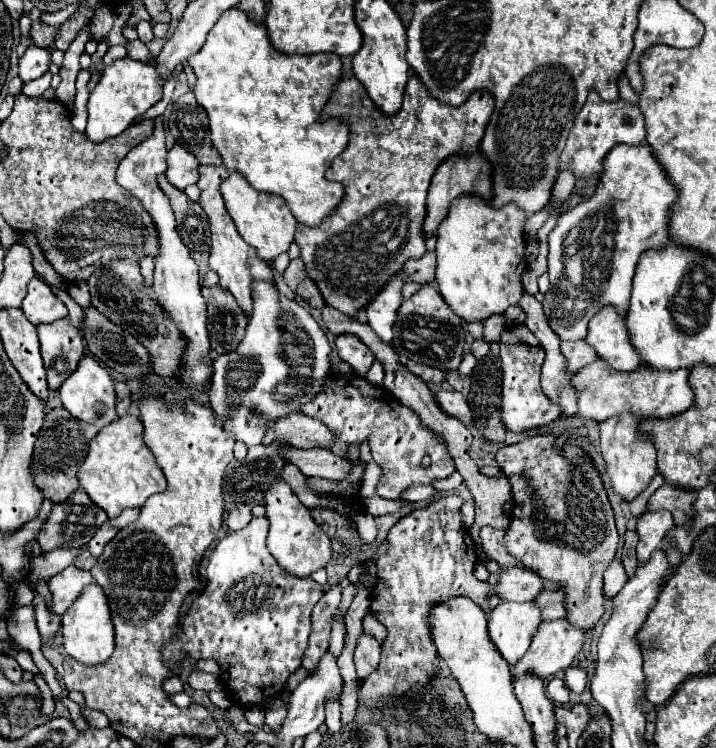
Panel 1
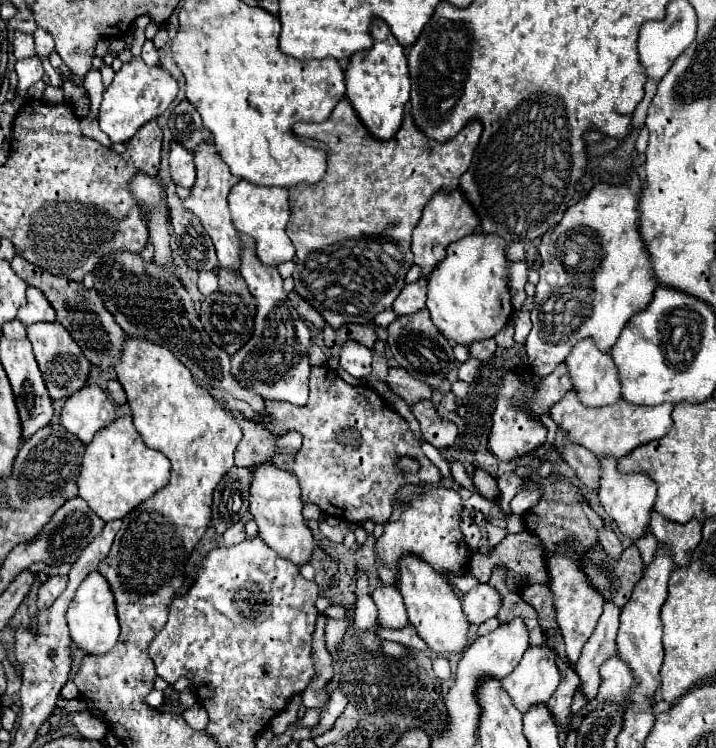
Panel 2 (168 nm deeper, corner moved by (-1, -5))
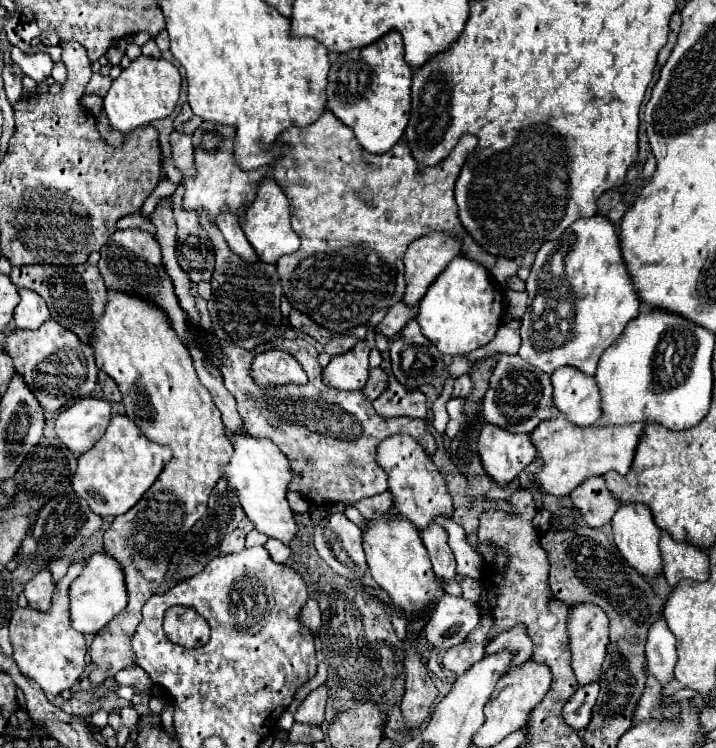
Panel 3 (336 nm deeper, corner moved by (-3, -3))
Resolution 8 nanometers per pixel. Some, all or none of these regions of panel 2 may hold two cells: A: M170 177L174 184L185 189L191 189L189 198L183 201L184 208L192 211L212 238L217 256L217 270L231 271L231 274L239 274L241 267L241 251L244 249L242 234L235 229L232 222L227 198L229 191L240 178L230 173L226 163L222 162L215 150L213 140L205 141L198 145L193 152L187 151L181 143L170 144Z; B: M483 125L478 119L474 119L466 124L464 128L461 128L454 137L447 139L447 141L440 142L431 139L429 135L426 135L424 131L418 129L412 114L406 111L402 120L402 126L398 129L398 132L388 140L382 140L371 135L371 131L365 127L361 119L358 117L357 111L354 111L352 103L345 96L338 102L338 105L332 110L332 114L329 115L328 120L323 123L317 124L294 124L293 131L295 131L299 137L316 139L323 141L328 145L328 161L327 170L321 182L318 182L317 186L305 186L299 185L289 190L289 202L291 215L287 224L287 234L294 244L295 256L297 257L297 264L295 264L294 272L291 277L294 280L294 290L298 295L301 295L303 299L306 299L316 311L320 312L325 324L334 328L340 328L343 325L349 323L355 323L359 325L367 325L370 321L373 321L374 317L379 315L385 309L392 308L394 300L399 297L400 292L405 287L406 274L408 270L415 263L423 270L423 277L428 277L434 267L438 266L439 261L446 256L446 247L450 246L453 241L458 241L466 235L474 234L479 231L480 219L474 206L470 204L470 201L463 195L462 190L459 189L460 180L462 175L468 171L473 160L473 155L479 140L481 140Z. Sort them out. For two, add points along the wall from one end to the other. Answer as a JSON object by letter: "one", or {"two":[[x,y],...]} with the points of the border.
{"A":{"two":[[193,152],[195,180],[191,188]]},"B":{"two":[[458,188],[438,190],[423,206],[419,221],[411,233],[410,247],[415,262]]}}

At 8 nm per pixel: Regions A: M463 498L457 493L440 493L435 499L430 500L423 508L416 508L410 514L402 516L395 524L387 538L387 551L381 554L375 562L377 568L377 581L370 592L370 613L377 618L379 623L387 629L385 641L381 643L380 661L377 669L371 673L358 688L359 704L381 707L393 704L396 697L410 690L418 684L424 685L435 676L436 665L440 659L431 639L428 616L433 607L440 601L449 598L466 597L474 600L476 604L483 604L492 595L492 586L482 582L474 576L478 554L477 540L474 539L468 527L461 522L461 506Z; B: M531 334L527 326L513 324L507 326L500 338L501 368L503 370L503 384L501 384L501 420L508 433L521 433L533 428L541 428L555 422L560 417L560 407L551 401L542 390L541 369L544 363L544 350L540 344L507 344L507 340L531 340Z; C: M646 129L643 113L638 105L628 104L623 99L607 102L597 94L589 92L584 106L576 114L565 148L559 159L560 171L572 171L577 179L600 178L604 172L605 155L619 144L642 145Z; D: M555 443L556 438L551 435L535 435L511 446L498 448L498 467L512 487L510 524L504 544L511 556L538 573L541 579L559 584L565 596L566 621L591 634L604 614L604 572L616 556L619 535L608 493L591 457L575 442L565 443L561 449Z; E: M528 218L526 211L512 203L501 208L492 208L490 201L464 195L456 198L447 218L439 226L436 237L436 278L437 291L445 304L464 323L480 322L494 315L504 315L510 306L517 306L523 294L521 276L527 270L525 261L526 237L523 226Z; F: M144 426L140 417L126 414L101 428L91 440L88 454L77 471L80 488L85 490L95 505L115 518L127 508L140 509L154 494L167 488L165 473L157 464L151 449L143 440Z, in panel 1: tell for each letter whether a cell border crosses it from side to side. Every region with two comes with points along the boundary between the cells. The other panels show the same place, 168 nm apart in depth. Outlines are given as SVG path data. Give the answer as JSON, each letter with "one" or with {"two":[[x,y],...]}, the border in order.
{"A":"one","B":"one","C":"one","D":"one","E":"one","F":"one"}

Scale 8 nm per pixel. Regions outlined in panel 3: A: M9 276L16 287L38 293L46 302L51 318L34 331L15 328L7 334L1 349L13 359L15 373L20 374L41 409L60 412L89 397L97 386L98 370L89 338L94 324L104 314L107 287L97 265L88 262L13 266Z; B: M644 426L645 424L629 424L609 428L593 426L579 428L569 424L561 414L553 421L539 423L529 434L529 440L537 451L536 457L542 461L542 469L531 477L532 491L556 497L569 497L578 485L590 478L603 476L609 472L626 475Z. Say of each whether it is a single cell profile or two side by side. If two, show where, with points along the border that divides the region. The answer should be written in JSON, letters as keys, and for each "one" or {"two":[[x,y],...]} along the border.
{"A":{"two":[[51,319],[71,330],[84,342],[88,343]]},"B":"one"}

